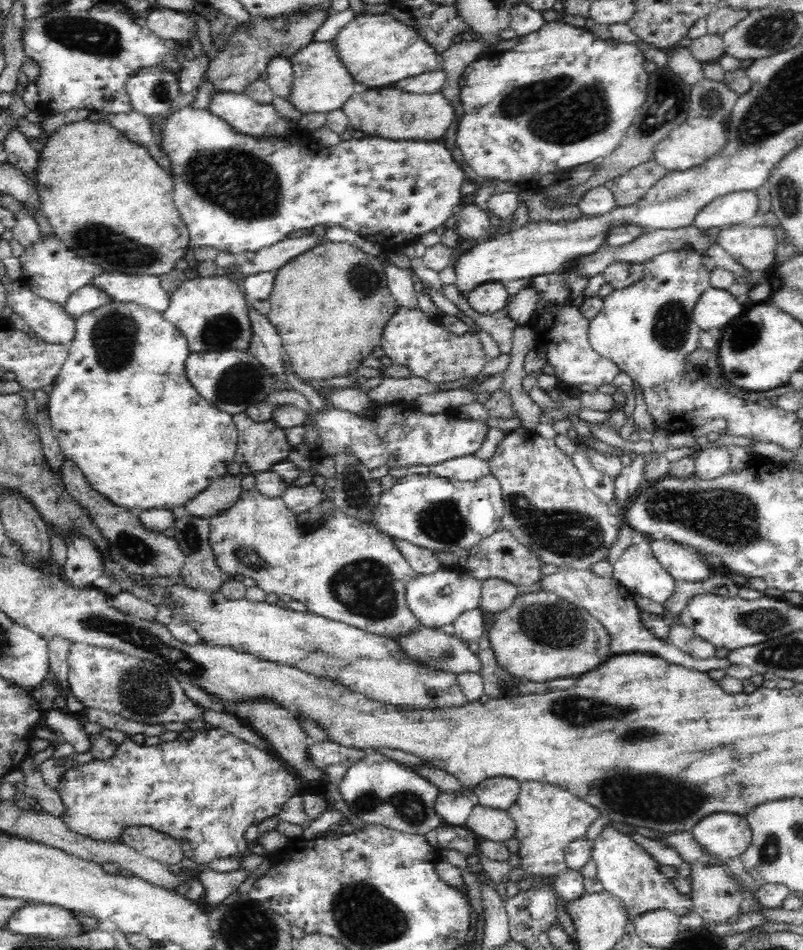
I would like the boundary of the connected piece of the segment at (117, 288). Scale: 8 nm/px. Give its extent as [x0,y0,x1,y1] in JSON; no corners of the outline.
[92,272,171,313]

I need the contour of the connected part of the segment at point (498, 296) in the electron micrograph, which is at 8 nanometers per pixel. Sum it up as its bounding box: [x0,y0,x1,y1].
[467,282,511,315]

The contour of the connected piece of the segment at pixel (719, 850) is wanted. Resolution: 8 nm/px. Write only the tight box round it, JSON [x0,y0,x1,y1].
[691,812,751,858]

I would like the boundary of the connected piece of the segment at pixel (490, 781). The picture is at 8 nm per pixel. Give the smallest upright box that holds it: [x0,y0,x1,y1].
[473,777,520,811]

